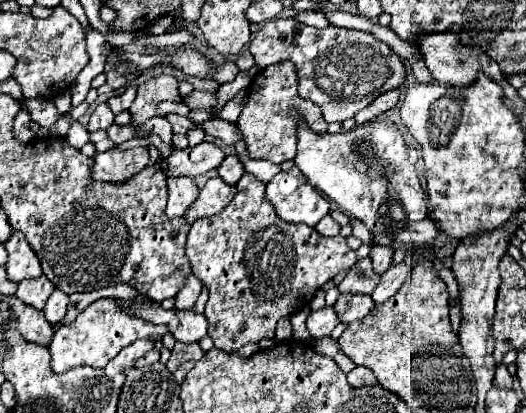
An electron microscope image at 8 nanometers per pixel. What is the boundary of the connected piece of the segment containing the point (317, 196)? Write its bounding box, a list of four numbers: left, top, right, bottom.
[265,166,329,228]

